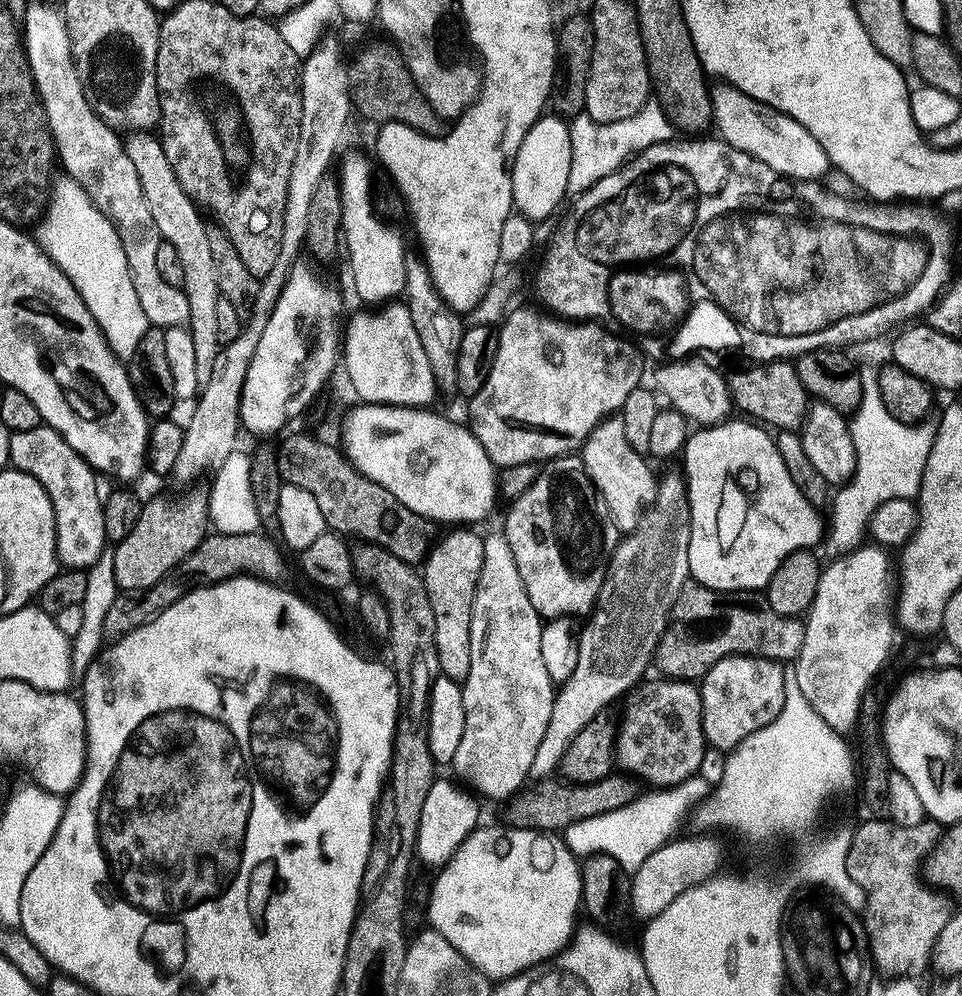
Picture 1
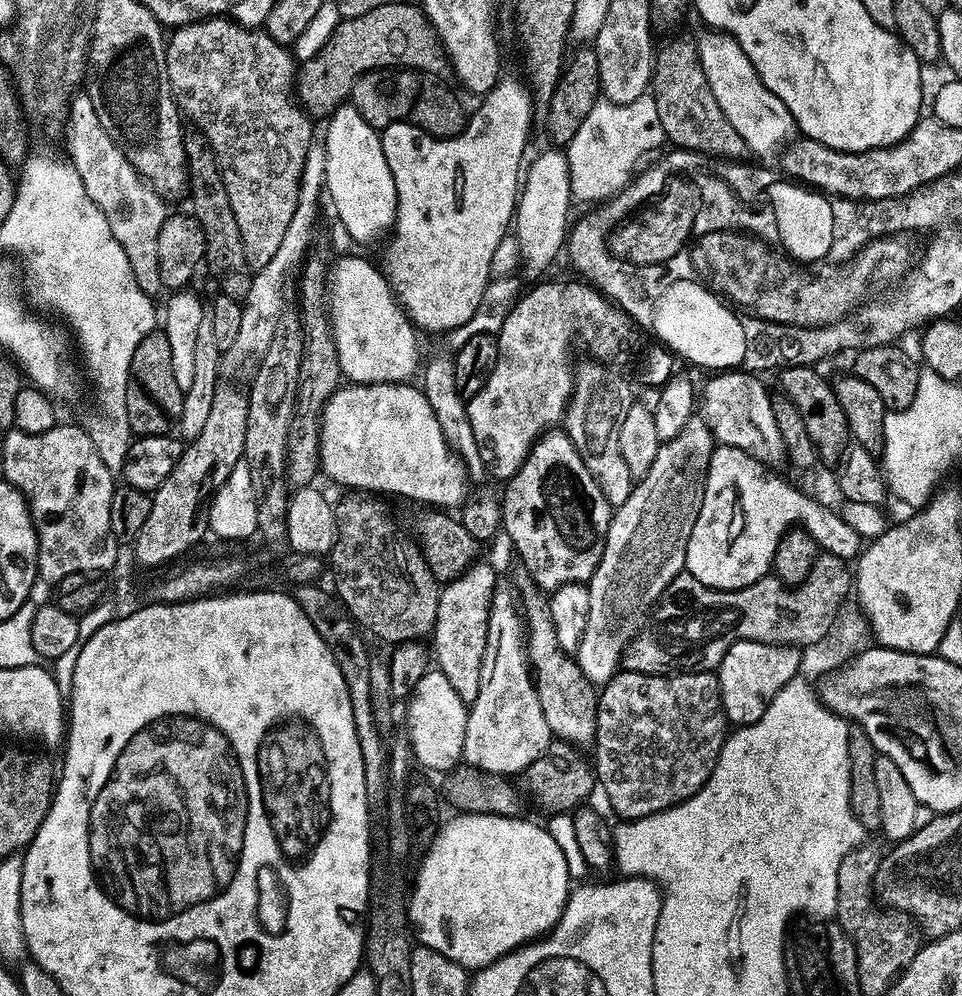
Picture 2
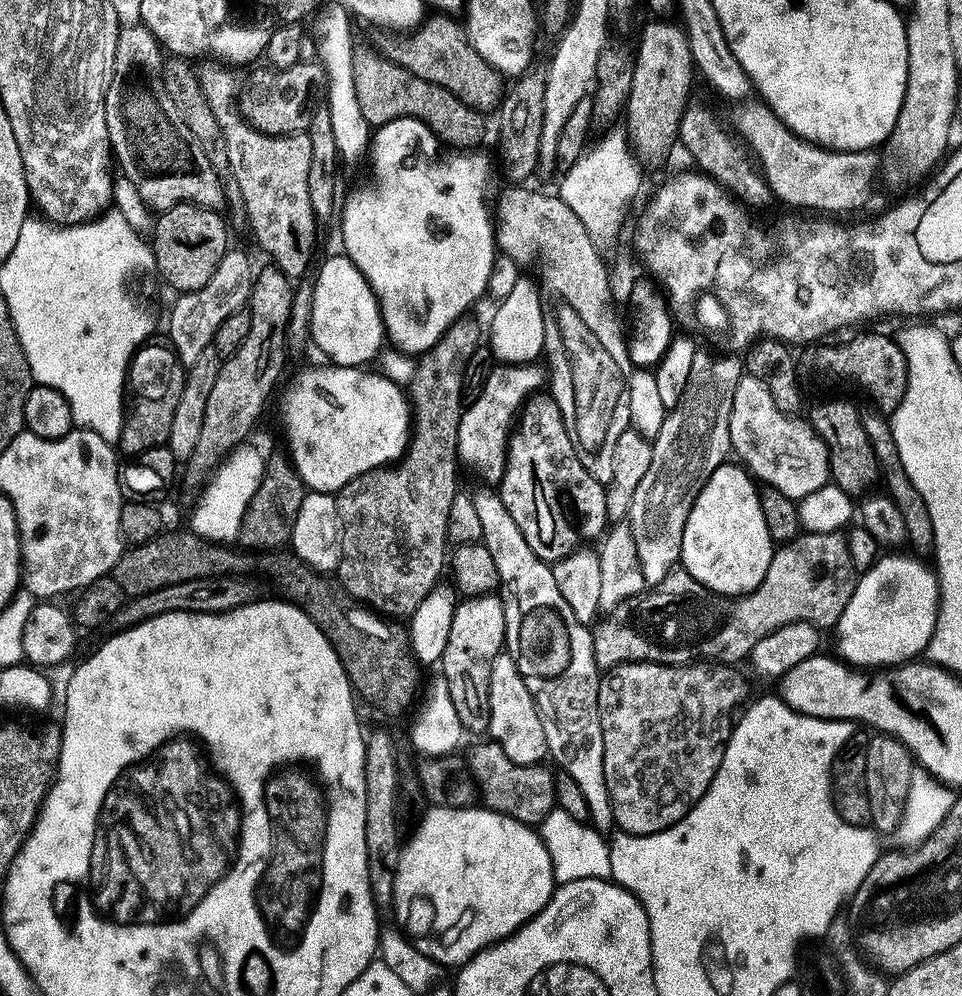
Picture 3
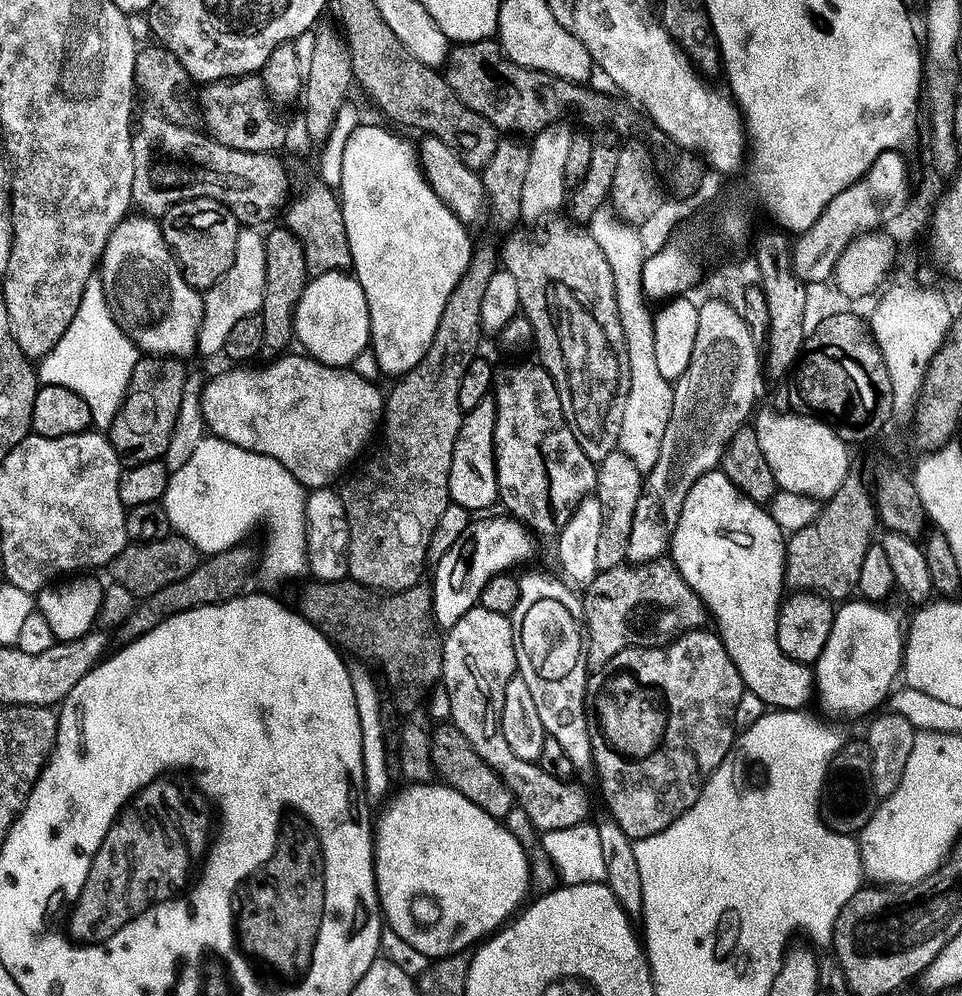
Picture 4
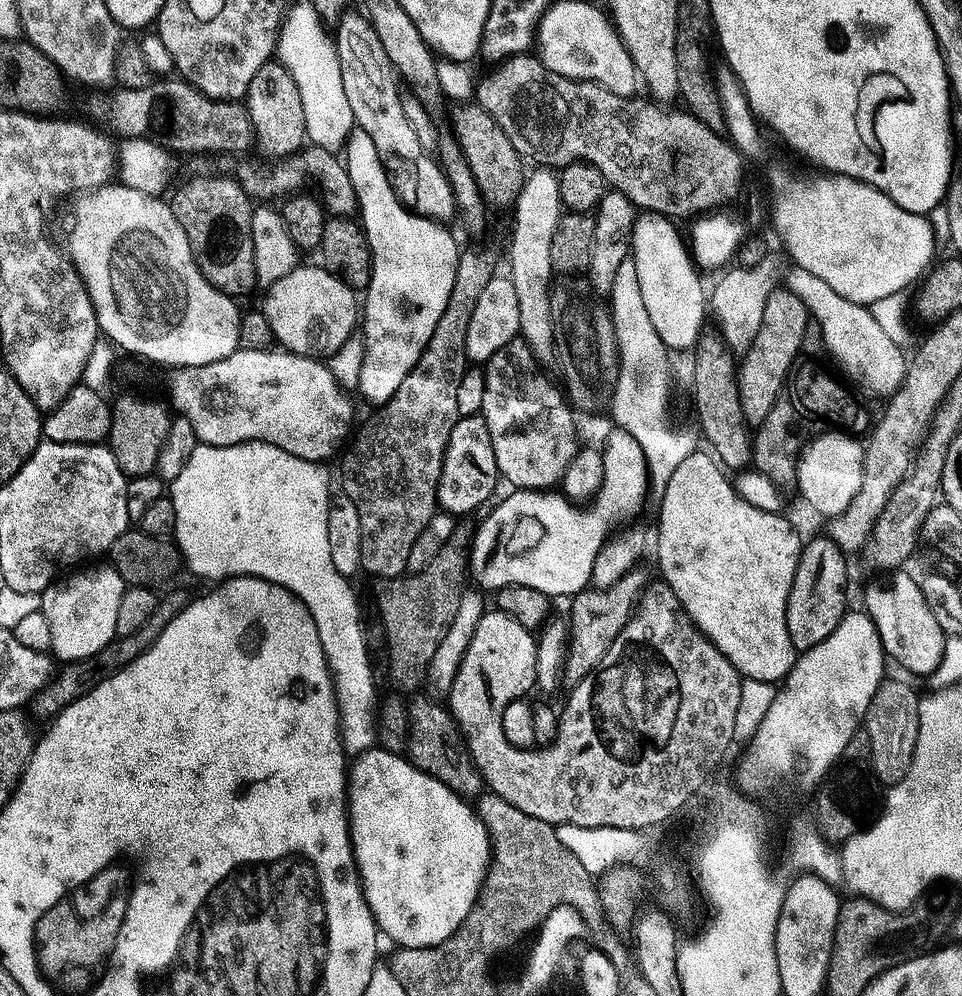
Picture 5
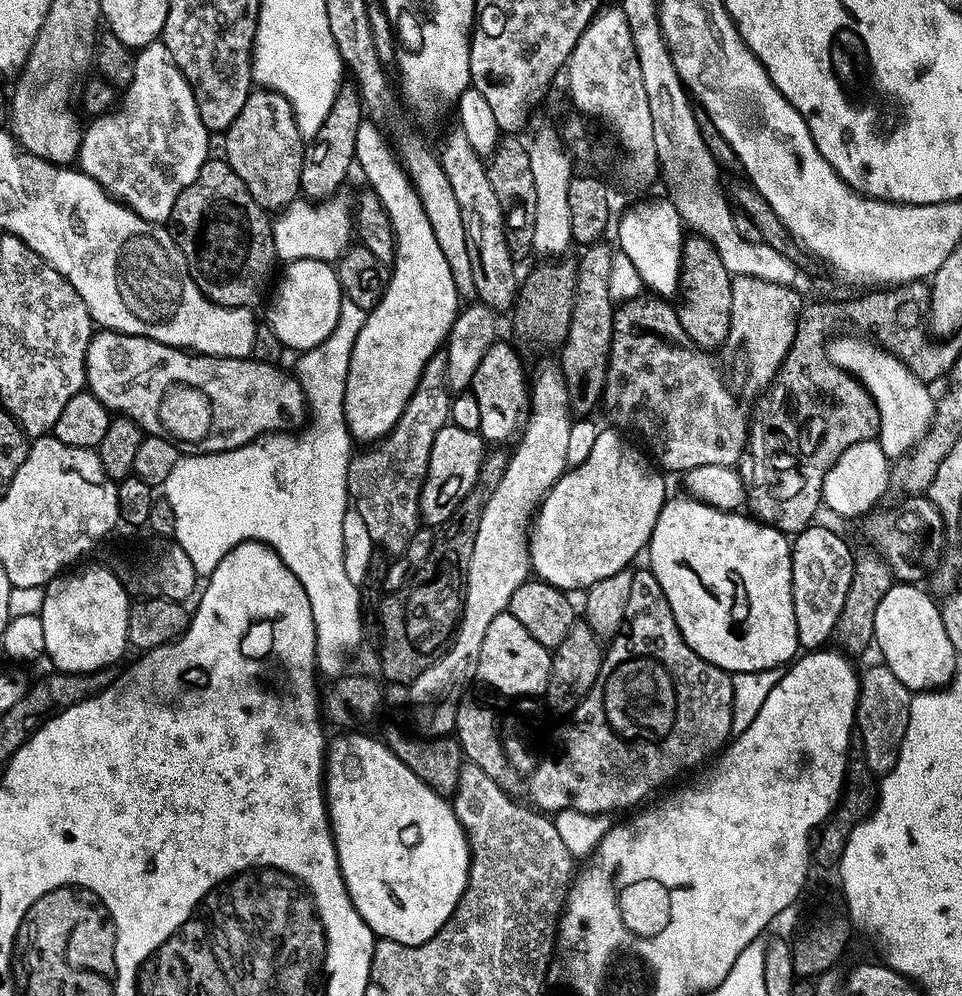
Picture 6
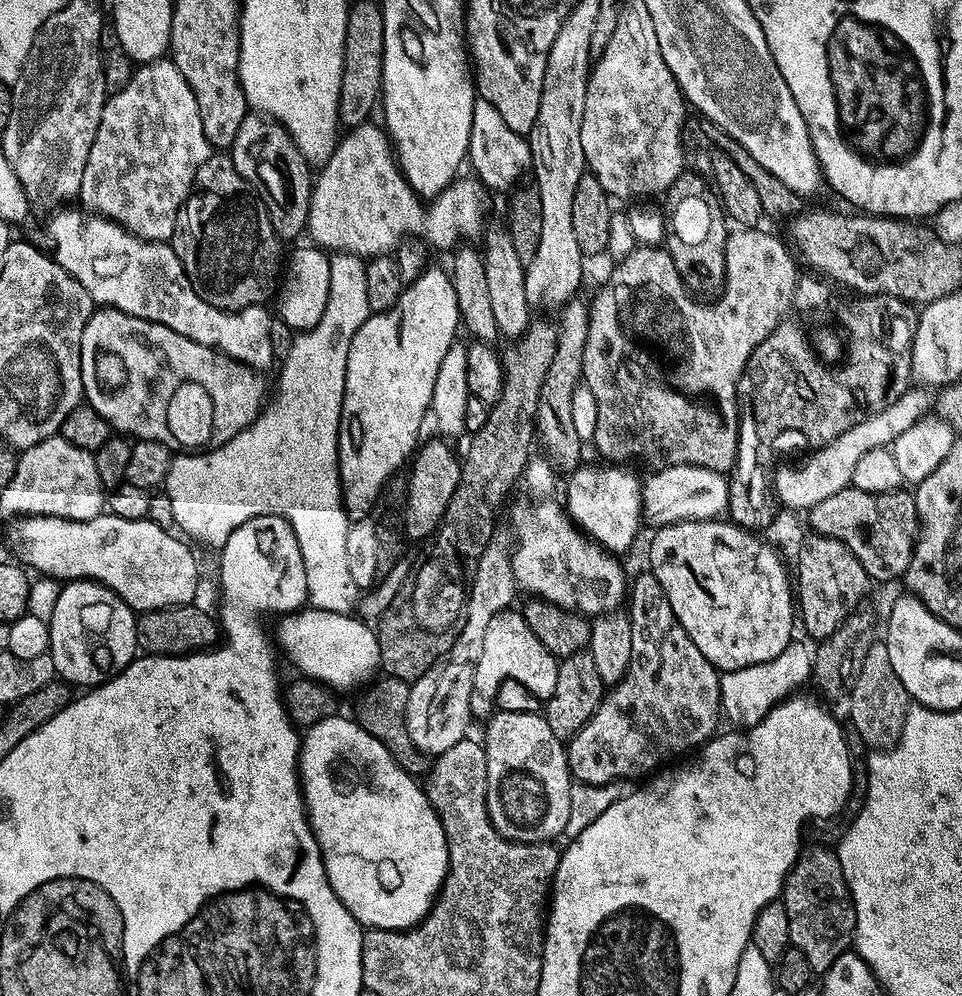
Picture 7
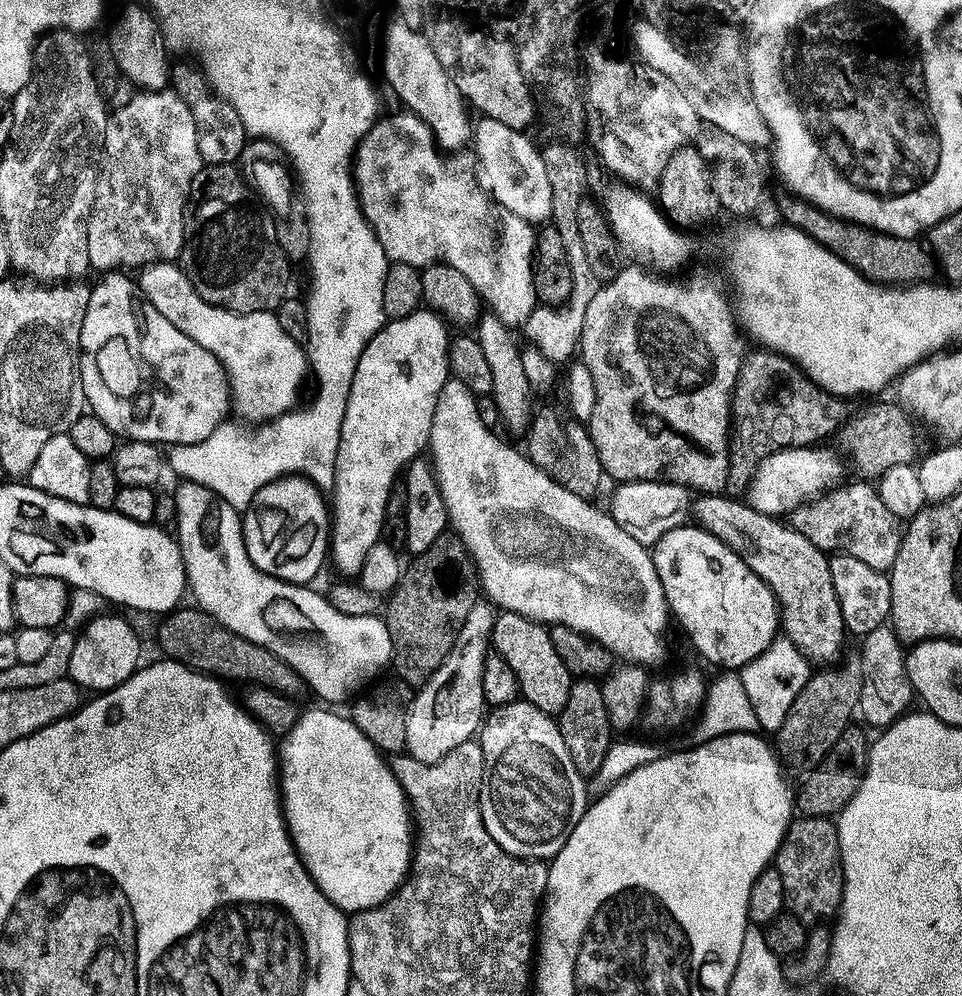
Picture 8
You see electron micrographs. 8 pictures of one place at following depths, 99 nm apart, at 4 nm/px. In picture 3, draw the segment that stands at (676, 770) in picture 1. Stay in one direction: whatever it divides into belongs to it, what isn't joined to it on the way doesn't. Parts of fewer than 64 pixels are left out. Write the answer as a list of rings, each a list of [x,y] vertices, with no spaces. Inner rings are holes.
[[[693,662],[683,666],[675,664],[623,664],[612,669],[601,679],[598,706],[602,714],[602,738],[606,738],[606,786],[610,790],[610,802],[614,810],[616,828],[625,836],[653,836],[662,834],[678,822],[682,822],[694,810],[694,806],[710,790],[722,758],[726,758],[726,746],[732,737],[731,715],[745,703],[744,680],[735,672],[735,667],[724,662]]]

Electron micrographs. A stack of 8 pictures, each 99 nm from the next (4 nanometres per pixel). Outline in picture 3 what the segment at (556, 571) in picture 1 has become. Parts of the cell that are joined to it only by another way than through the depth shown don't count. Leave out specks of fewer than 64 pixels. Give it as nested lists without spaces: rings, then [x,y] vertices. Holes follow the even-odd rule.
[[[537,394],[524,405],[508,444],[508,465],[504,482],[499,485],[498,491],[504,499],[506,510],[510,510],[510,518],[518,522],[518,530],[522,530],[530,550],[534,550],[534,554],[538,554],[538,558],[550,566],[563,562],[591,545],[591,540],[599,541],[609,531],[607,487],[590,478],[586,466],[582,466],[574,450],[574,442],[566,430],[562,410],[558,410],[551,395]]]

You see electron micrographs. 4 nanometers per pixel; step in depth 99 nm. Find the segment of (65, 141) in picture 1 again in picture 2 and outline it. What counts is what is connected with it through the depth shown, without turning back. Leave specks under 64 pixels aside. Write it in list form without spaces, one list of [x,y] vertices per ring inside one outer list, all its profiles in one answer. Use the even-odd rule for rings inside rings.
[[[80,94],[71,101],[70,111],[66,116],[67,124],[67,159],[82,176],[86,194],[105,215],[114,238],[125,248],[134,278],[148,296],[159,297],[159,292],[165,291],[166,288],[158,262],[158,238],[162,234],[162,226],[170,215],[170,209],[164,205],[167,204],[165,197],[157,194],[136,173],[124,151],[112,141],[110,134],[106,134],[106,130],[102,130],[98,122],[98,110],[94,110],[94,102],[89,96]]]

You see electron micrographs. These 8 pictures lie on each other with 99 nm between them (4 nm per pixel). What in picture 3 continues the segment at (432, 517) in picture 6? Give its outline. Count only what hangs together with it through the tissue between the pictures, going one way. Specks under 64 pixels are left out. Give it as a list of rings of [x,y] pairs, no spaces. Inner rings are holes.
[[[496,366],[492,369],[480,397],[465,407],[458,426],[458,452],[465,469],[477,472],[483,483],[499,486],[504,482],[508,465],[508,444],[524,405],[541,391],[546,384],[546,372],[540,366]],[[541,368],[541,369],[540,369]]]

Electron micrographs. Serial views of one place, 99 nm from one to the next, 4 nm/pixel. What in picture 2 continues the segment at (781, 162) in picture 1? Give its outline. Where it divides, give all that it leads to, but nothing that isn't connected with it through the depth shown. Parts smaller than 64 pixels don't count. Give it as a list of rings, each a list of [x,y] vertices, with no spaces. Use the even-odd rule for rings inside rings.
[[[704,30],[696,41],[710,90],[730,126],[737,130],[754,156],[768,158],[779,155],[798,134],[796,120],[787,110],[786,104],[765,86],[749,56],[732,36],[718,30]]]

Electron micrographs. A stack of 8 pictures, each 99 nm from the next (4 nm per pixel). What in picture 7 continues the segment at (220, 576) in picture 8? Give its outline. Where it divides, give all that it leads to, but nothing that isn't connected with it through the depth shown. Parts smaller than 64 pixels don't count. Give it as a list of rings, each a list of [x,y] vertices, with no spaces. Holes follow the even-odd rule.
[[[301,610],[285,620],[288,621],[280,628],[278,644],[283,655],[285,652],[292,659],[293,666],[300,671],[297,673],[316,680],[319,684],[325,684],[340,694],[358,687],[359,684],[371,685],[377,679],[382,668],[380,638],[371,623],[365,623],[352,614],[343,616],[315,610]]]

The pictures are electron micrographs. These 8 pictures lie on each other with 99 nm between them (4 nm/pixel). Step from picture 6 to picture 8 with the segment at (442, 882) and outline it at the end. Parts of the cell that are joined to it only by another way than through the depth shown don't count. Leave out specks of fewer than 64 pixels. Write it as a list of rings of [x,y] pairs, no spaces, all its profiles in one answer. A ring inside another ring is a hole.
[[[319,706],[313,712],[305,711],[297,720],[288,735],[283,737],[278,748],[278,775],[282,789],[282,803],[284,806],[284,821],[288,823],[288,833],[292,835],[292,844],[296,848],[296,855],[304,863],[304,869],[312,877],[317,888],[330,903],[345,914],[371,912],[383,908],[389,903],[388,899],[395,897],[403,889],[414,867],[414,813],[408,803],[408,796],[392,773],[392,765],[382,755],[380,749],[374,747],[370,738],[358,730],[347,715],[339,716],[339,711],[329,710]]]

